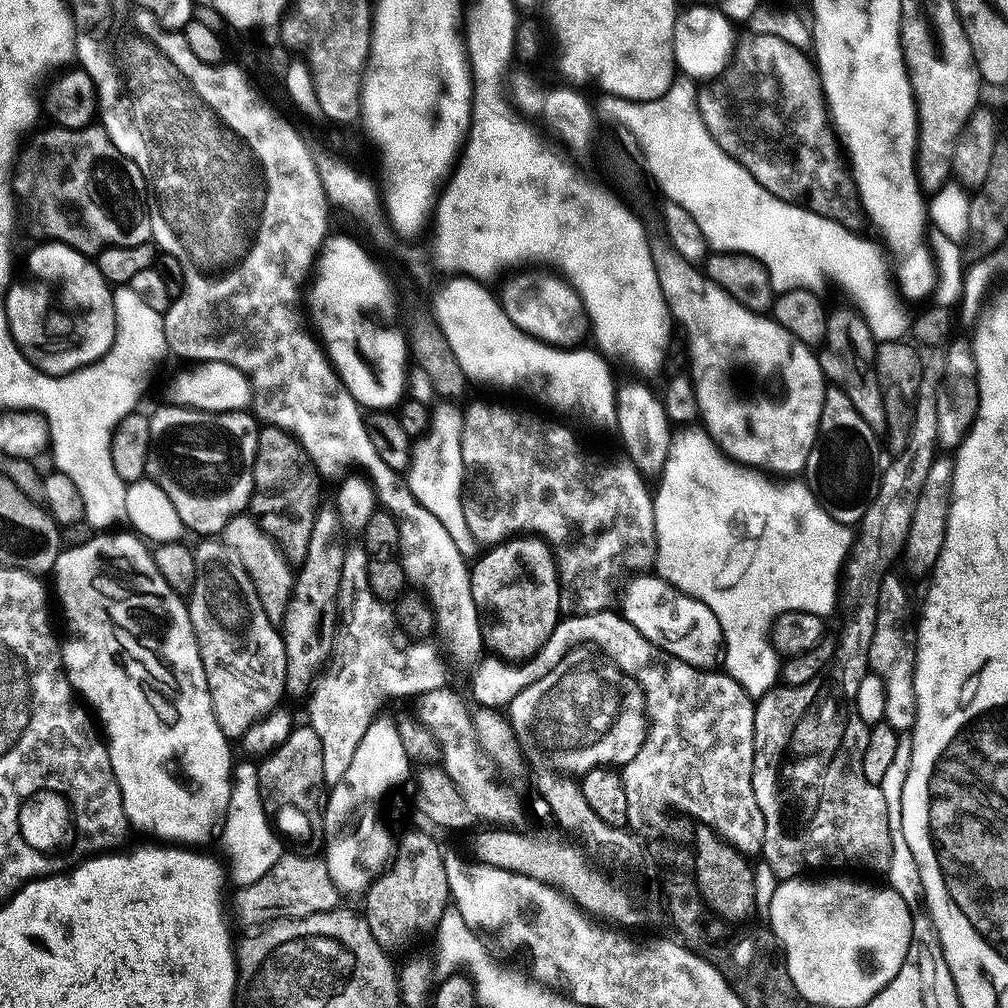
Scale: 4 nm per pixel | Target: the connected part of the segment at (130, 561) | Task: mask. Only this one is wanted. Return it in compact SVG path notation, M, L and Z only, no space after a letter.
M108 530L103 534L93 534L82 546L74 546L73 548L64 548L60 553L60 557L56 560L56 567L54 569L54 577L56 576L56 592L54 588L54 596L60 599L60 604L64 607L64 616L68 619L68 628L74 635L63 641L62 651L64 653L64 671L68 673L68 680L71 682L73 689L82 697L83 703L94 713L95 719L102 725L103 735L106 737L108 745L108 753L110 754L110 766L114 766L114 778L118 778L118 786L122 790L122 806L126 810L126 818L129 825L133 829L136 828L140 832L153 832L153 837L159 838L164 842L175 842L180 846L204 846L204 843L211 838L212 835L217 835L218 829L223 825L224 815L228 809L230 802L230 794L232 793L232 781L234 779L234 759L232 760L232 748L229 737L224 735L222 726L218 726L218 718L214 714L214 706L210 702L210 690L206 682L206 670L202 670L202 658L200 657L200 647L196 641L196 635L192 629L190 622L190 614L188 613L188 605L185 597L179 592L170 587L166 582L166 578L162 578L162 574L158 574L158 566L154 566L154 558L150 551L149 545L145 543L140 536L133 534L131 531L116 532L120 530Z

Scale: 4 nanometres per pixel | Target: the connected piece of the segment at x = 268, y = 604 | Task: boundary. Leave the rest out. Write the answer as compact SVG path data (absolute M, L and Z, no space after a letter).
M241 514L226 522L222 533L222 543L231 555L240 561L246 574L254 582L254 590L258 590L258 602L262 602L262 610L266 610L266 618L277 626L283 625L284 615L292 598L293 565L282 554L282 550L258 526L258 522L250 514Z

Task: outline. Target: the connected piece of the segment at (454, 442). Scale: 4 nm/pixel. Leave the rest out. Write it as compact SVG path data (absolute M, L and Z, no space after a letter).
M456 406L437 407L430 416L429 431L413 443L412 460L406 473L408 489L421 507L442 523L458 552L467 560L479 555L480 545L470 533L464 508L465 464L462 462L461 428L463 411Z

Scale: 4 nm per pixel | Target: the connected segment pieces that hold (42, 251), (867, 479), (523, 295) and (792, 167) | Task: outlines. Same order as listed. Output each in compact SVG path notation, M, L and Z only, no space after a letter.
M40 242L28 256L28 273L19 280L13 279L2 303L6 306L6 318L10 334L20 348L20 353L31 364L48 376L64 376L93 364L114 342L116 319L114 318L113 289L104 281L95 263L85 253L65 244Z
M825 387L822 418L808 459L806 483L826 514L830 514L839 524L859 525L878 490L882 464L876 461L876 455L880 452L876 440L878 433L862 422L862 414L854 410L850 398L846 398L842 389Z
M555 271L516 272L498 291L502 310L526 334L556 348L575 348L589 339L590 327L583 300L572 285Z
M755 34L749 37L735 45L735 55L723 75L697 91L696 105L706 130L722 151L737 160L770 194L791 204L806 205L811 212L843 217L844 207L848 204L844 187L849 187L850 180L841 163L842 152L830 123L824 88L815 63L809 57L807 60L801 49L782 42L782 38Z

